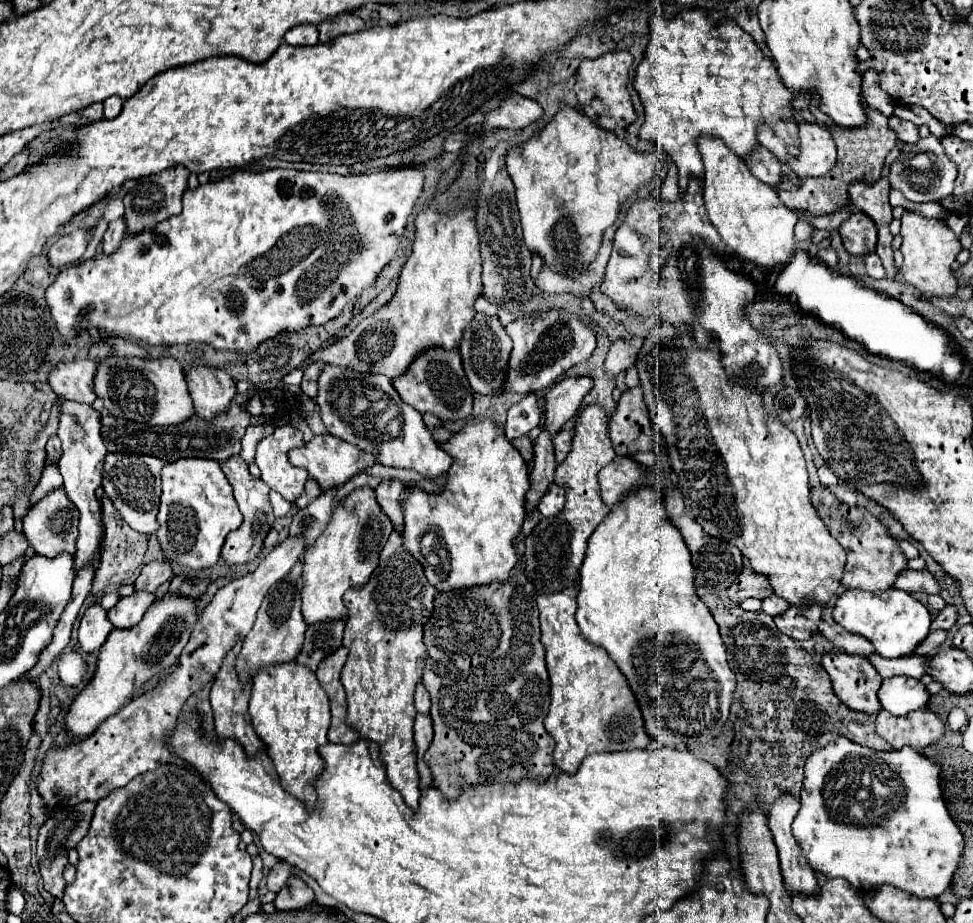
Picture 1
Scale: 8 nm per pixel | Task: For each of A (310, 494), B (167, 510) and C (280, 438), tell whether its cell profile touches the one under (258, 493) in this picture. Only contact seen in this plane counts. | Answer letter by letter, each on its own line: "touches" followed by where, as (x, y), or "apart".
A: apart
B: touches (236, 503)
C: touches (265, 483)

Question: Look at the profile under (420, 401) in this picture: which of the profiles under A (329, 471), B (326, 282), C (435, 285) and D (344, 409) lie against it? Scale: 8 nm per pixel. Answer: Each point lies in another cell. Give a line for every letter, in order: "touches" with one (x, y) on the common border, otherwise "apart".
A: apart
B: apart
C: touches (423, 353)
D: touches (404, 401)

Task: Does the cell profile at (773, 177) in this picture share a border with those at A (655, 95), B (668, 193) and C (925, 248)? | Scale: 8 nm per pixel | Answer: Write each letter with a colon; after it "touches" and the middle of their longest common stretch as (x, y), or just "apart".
A: touches (751, 153)
B: apart
C: apart

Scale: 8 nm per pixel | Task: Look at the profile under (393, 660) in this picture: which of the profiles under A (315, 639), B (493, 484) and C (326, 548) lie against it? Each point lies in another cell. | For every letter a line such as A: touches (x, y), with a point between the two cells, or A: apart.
A: touches (343, 633)
B: touches (420, 564)
C: touches (368, 580)

